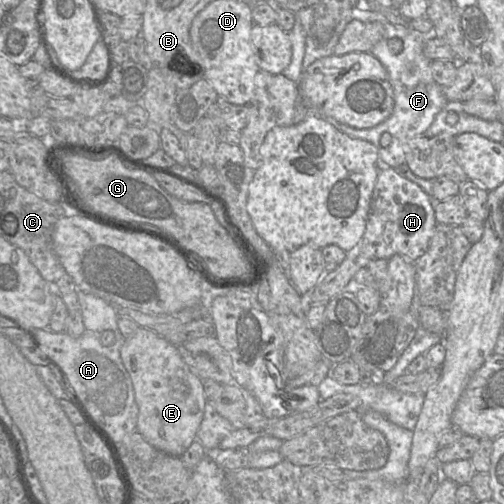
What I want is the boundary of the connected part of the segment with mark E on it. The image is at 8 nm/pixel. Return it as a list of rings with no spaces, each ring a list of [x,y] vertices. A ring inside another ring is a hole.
[[[143,327],[124,338],[119,349],[138,406],[138,431],[156,449],[180,457],[197,440],[207,399],[203,380],[187,365],[177,346]]]

